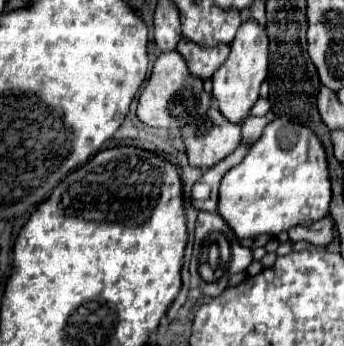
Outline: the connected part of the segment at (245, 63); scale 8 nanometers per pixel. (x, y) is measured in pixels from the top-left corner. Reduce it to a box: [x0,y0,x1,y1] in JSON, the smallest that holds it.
[213,21,269,123]

